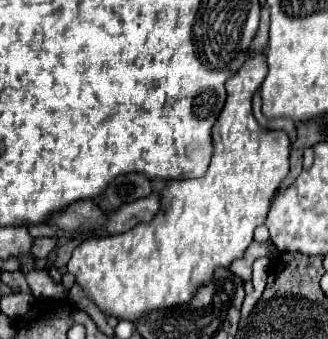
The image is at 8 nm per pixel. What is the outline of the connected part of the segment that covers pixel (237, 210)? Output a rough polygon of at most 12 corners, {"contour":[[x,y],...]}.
{"contour":[[266,56],[226,82],[204,176],[68,272],[134,322],[244,256],[288,174],[252,114]]}

